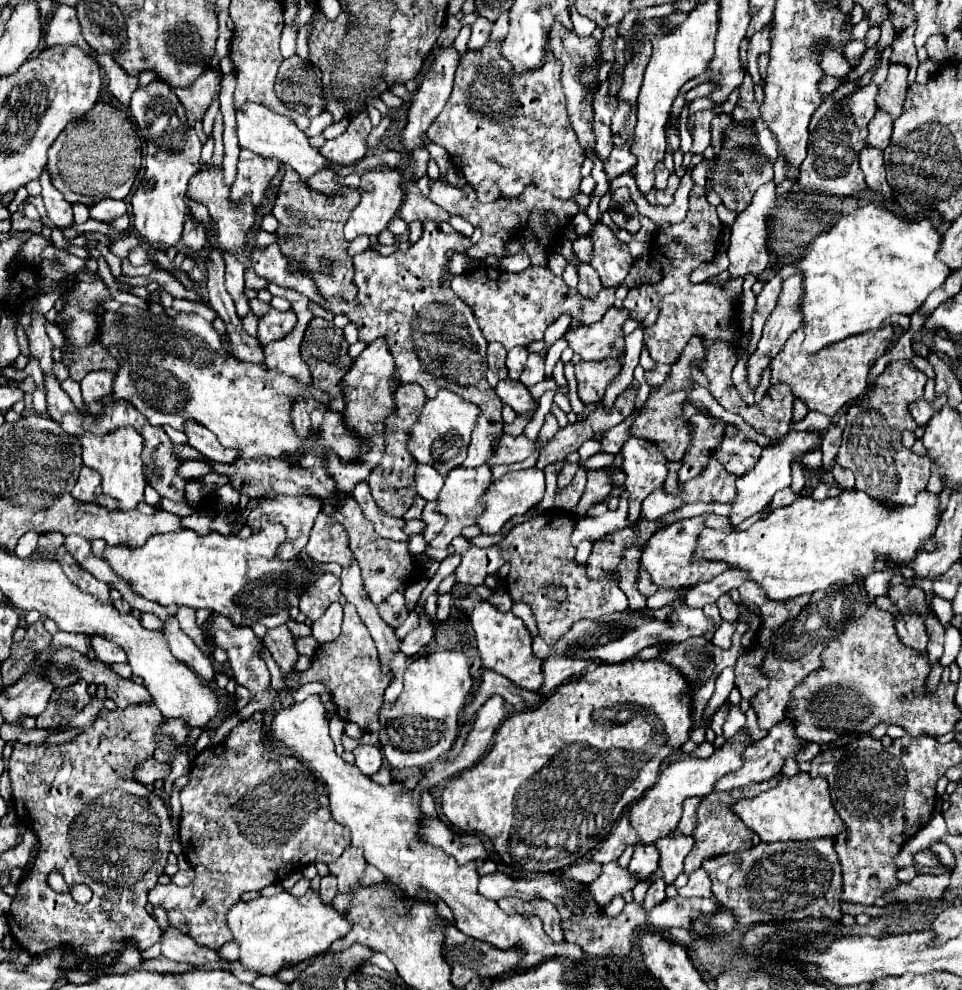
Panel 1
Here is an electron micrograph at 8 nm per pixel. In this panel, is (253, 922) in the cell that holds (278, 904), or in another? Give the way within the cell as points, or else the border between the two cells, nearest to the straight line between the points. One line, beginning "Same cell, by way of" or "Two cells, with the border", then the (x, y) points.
Same cell, by way of (269, 919)

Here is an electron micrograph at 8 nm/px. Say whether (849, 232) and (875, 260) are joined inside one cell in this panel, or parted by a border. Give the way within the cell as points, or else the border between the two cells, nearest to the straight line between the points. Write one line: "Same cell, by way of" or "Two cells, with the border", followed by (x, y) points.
Same cell, by way of (868, 265)

